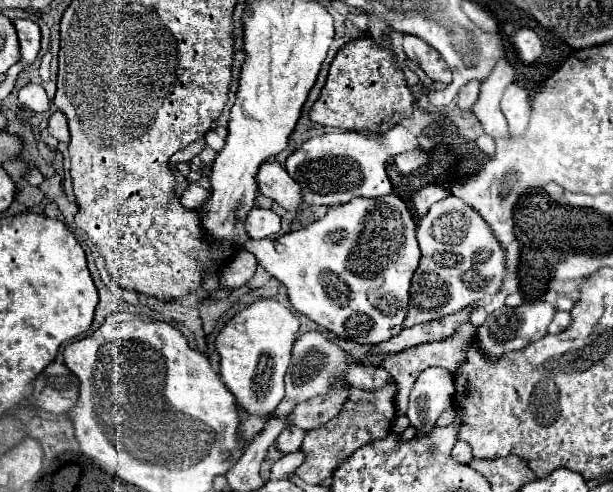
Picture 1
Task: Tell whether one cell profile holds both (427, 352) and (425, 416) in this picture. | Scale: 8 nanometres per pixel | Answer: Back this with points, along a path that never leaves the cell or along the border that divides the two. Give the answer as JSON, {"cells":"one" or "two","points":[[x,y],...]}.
{"cells":"two","points":[[406,415],[412,387],[418,375],[424,369],[436,366],[443,367],[445,370],[454,373]]}

